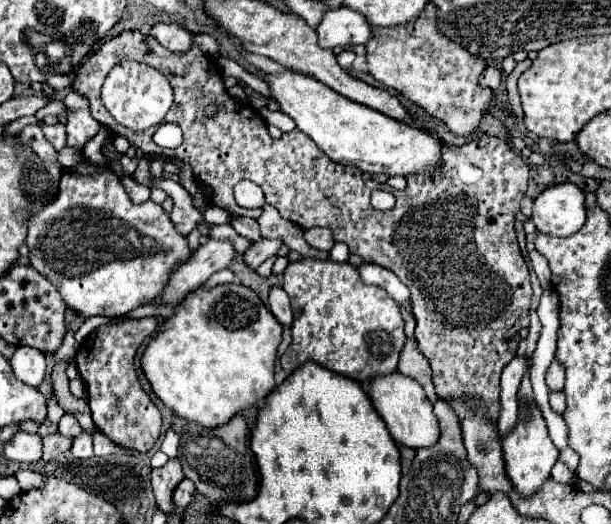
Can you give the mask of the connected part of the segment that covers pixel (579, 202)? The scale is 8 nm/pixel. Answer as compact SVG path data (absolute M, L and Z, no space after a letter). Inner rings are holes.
M574 183L546 187L534 199L532 221L540 233L566 237L586 223L584 191Z

